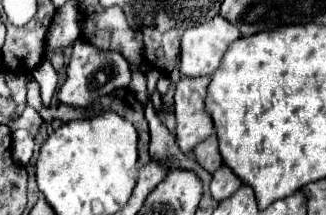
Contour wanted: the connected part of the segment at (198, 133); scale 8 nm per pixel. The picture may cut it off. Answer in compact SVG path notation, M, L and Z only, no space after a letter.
M210 77L206 79L180 79L174 95L176 139L182 153L190 153L198 143L214 133L212 119L204 111L204 97Z

